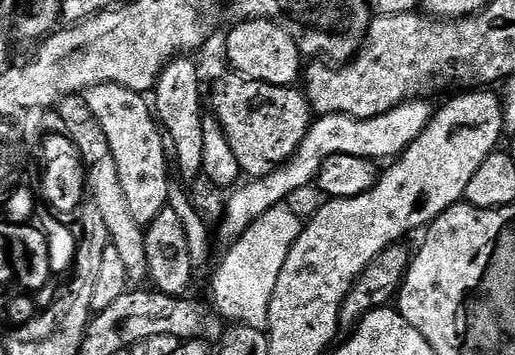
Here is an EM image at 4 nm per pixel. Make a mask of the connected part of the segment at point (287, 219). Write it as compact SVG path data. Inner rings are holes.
M281 203L273 210L261 214L261 218L257 218L253 226L238 236L232 243L235 245L220 258L215 268L215 277L211 280L211 296L215 299L215 311L224 321L232 325L243 324L249 328L266 329L269 302L277 286L281 266L285 266L285 258L289 258L293 242L297 242L303 233L304 221L299 220L298 214L287 207L286 203Z

